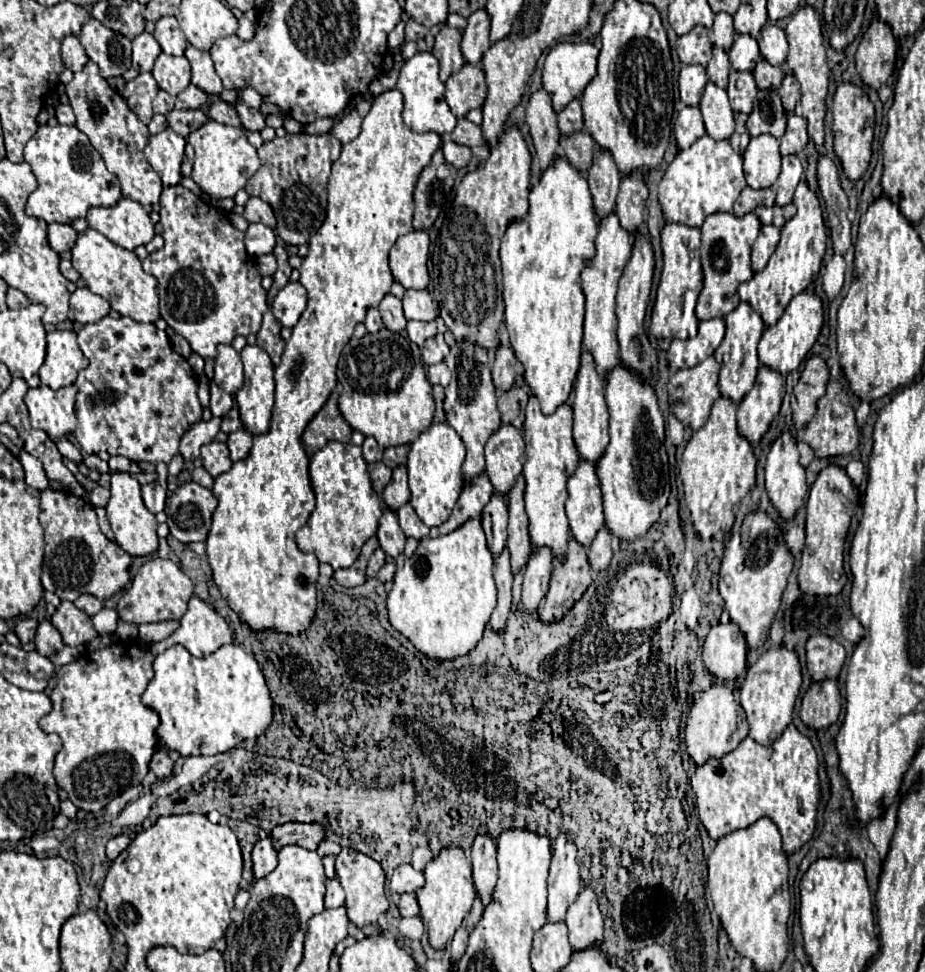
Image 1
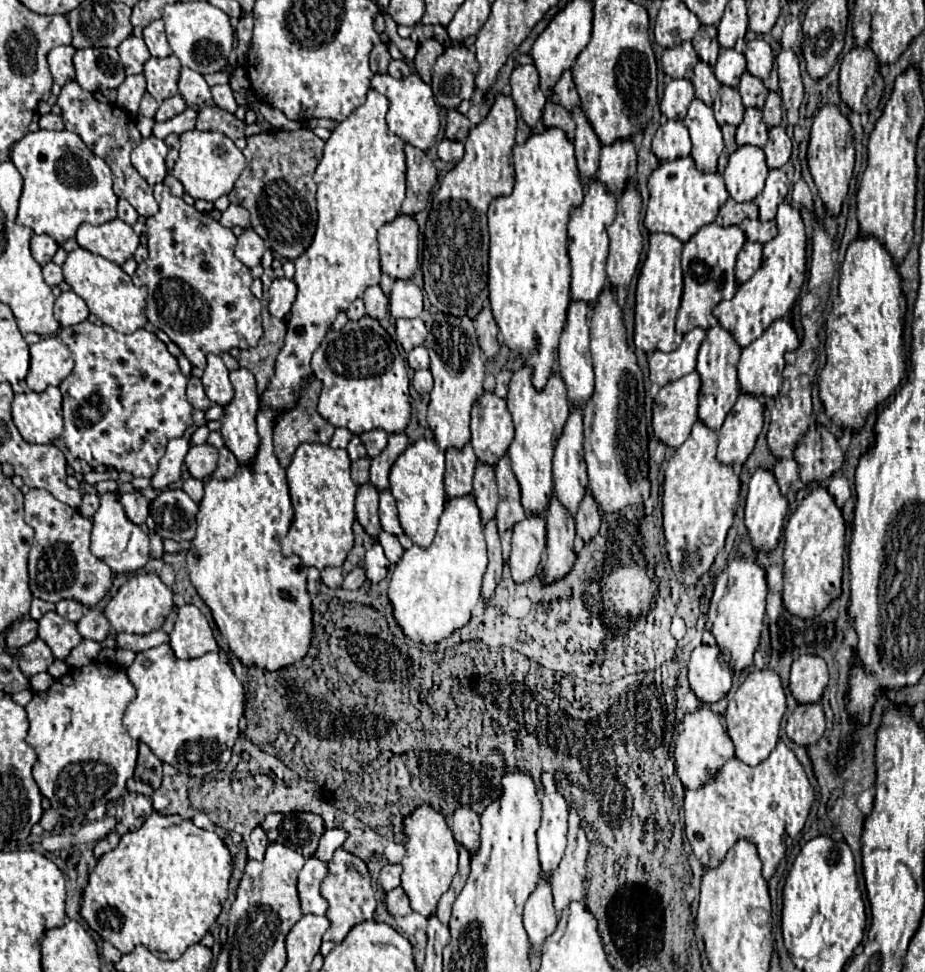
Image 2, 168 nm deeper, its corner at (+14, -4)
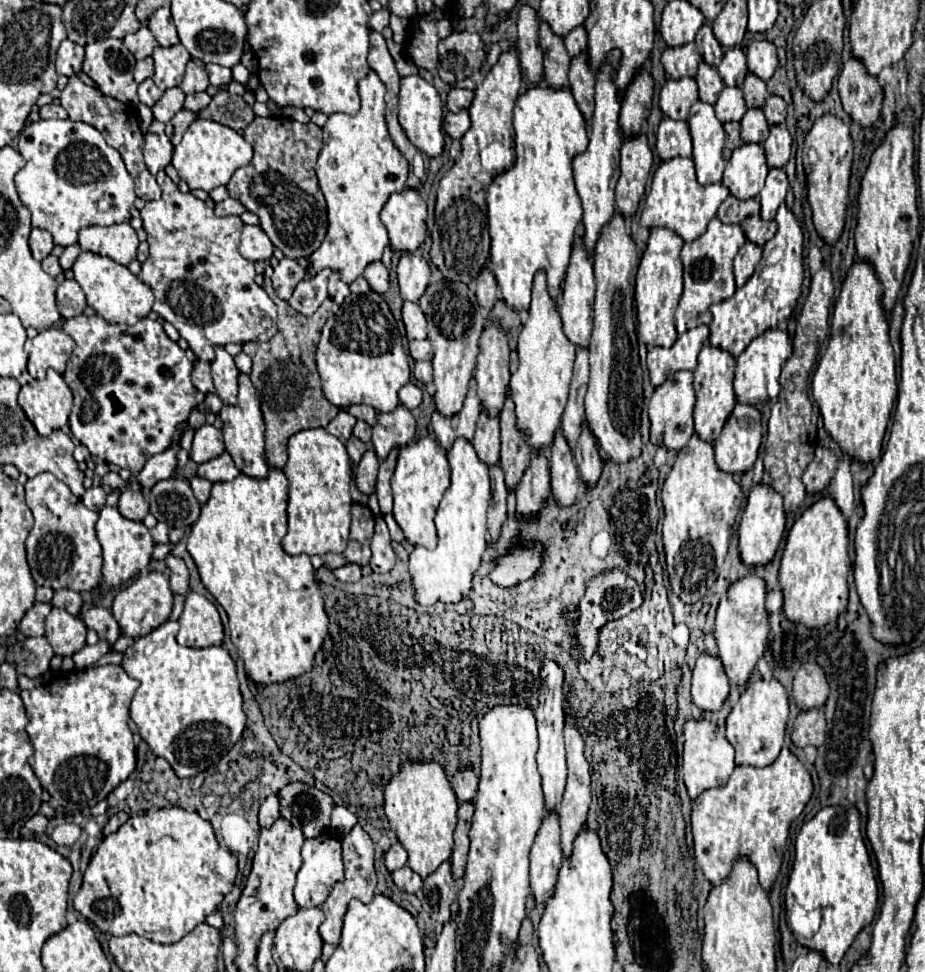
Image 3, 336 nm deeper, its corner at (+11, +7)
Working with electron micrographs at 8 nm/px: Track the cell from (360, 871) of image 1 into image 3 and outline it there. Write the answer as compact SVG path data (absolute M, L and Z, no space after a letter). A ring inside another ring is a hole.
M356 824L344 838L342 838L342 854L344 854L344 868L346 868L346 880L338 882L332 890L332 894L326 898L326 902L322 904L322 912L326 916L326 920L320 924L318 932L322 936L322 940L326 944L332 944L334 948L340 942L340 930L342 930L342 918L346 914L348 902L352 898L358 898L362 902L370 902L374 896L374 888L376 888L376 872L374 872L374 844L370 840L370 836L364 832L364 828L360 824Z

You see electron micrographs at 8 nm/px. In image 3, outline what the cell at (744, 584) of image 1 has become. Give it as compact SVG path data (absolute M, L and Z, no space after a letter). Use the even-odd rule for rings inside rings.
M746 576L734 582L722 596L716 612L714 638L718 642L718 658L726 670L730 686L744 686L756 668L756 662L766 650L768 640L768 614L764 608L766 588L764 580L758 576Z

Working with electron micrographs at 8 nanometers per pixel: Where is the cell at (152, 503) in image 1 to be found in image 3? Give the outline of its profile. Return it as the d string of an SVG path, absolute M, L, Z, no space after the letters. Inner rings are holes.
M124 488L120 494L120 502L118 502L118 510L124 518L134 520L134 522L142 522L144 516L148 514L148 502L142 496L140 490L132 490L132 488Z

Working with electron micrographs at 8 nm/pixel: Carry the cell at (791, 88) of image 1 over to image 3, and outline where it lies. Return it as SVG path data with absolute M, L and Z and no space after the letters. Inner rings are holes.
M768 96L766 106L762 110L764 110L764 116L766 116L770 126L784 124L784 120L786 120L786 102L780 96Z

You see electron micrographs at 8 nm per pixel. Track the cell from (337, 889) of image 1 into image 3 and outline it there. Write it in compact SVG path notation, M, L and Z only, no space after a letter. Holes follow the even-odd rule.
M324 830L324 834L306 840L302 846L302 866L298 870L296 888L294 888L294 898L298 906L300 908L322 906L322 902L332 892L332 886L342 880L344 880L344 864L342 864L342 846L338 834L334 830Z

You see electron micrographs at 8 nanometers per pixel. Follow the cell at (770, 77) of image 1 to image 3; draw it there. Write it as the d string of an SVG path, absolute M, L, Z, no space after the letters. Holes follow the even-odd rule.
M748 74L746 80L744 80L744 86L742 86L742 92L744 92L744 100L748 104L748 108L762 108L764 102L766 102L766 84L754 76L754 74Z

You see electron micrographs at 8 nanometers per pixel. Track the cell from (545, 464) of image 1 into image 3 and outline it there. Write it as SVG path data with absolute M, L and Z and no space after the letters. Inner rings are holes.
M538 270L538 274L534 276L528 320L524 322L518 336L520 366L510 378L510 390L516 404L518 428L528 434L528 442L534 450L552 444L554 428L560 426L560 418L568 400L574 354L576 354L576 346L566 338L556 300L548 292L546 272Z

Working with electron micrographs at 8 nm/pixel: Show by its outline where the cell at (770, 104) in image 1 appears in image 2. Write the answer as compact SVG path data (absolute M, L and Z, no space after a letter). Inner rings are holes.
M745 109L745 117L737 127L737 145L757 145L763 147L767 141L767 125L763 123L759 109Z

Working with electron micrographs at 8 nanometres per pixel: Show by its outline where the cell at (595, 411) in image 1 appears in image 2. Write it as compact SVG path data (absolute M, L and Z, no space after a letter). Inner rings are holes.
M571 303L569 305L569 313L567 313L567 325L565 331L561 335L561 343L559 343L559 367L557 367L557 375L563 379L565 387L567 387L567 399L569 405L577 405L577 401L581 401L581 405L585 405L585 401L589 401L589 397L593 395L593 367L591 367L591 353L589 353L589 325L587 325L587 315L589 315L589 307L585 303Z

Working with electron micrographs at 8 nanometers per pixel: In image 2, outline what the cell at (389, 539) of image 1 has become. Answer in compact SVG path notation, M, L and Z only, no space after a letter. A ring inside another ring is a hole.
M369 483L361 485L359 491L357 491L357 501L355 501L357 521L363 525L365 533L369 533L375 539L381 533L377 505L379 505L379 491L373 485L369 485Z

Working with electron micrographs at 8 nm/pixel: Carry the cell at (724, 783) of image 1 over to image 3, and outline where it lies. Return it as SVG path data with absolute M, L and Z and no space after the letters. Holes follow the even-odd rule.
M784 748L774 764L766 768L738 766L726 786L706 790L692 810L692 834L696 864L712 886L720 886L732 872L738 856L748 858L760 878L760 886L770 892L782 866L790 824L800 816L812 796L812 778L804 764Z

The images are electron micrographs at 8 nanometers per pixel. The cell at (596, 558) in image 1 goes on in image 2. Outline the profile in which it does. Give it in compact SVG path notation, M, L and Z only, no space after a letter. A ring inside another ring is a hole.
M589 491L575 515L575 525L577 525L577 537L583 539L583 543L589 543L597 535L597 529L601 527L601 511Z

